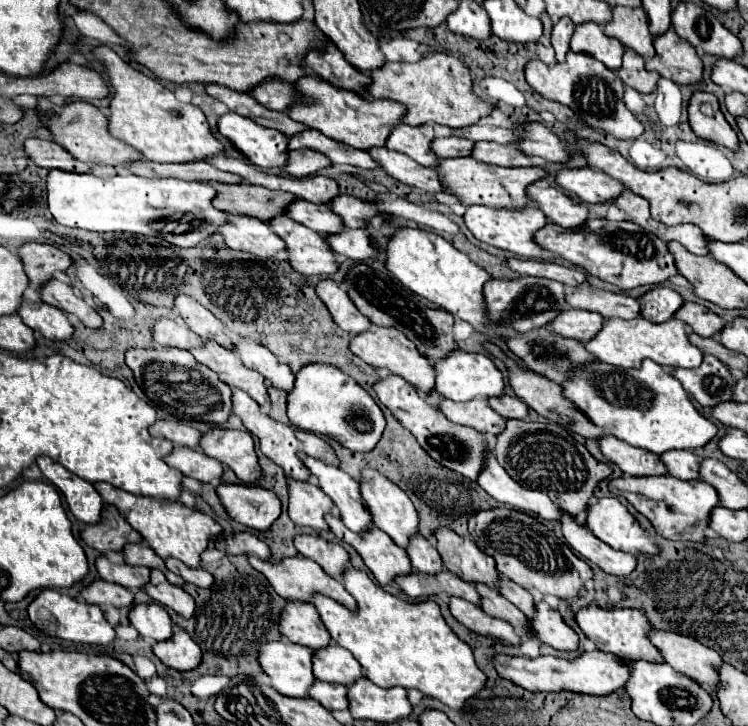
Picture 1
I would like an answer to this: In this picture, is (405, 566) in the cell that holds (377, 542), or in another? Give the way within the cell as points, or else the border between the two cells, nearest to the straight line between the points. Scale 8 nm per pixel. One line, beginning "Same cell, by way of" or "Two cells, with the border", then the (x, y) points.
Same cell, by way of (397, 554)

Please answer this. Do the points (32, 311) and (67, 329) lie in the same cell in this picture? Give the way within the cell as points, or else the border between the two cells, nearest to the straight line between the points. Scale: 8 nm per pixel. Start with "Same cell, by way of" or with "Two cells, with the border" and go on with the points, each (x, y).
Same cell, by way of (53, 313)

